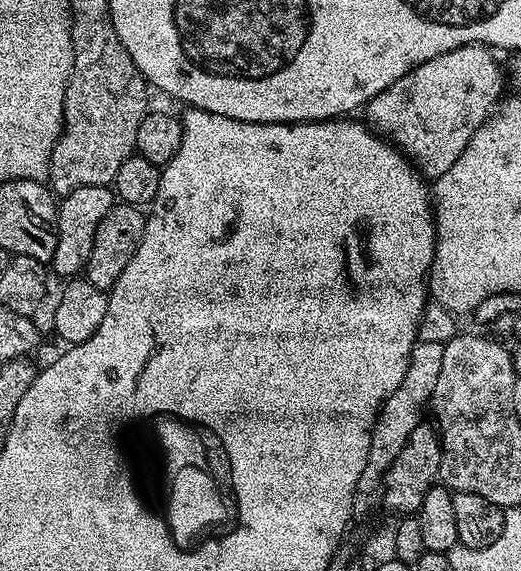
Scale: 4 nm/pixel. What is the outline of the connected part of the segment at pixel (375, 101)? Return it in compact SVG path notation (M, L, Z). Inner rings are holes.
M465 45L408 70L364 106L369 128L399 146L423 178L444 175L503 96L504 69L493 55L485 45Z

